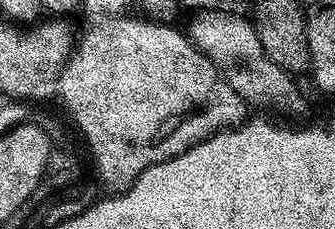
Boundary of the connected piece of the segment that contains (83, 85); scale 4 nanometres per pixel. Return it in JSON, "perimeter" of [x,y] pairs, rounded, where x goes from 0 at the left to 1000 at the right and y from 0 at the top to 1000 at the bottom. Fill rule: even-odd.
{"perimeter":[[[316,70],[307,87],[293,87],[272,118],[260,118],[257,162],[251,166],[251,205],[245,223],[230,223],[233,245],[221,245],[221,279],[209,279],[209,301],[197,310],[197,349],[185,349],[185,384],[197,384],[197,424],[182,432],[203,445],[206,472],[221,472],[233,524],[245,524],[251,546],[251,585],[263,633],[266,677],[275,686],[275,716],[293,729],[293,751],[304,764],[304,786],[328,830],[373,830],[442,742],[442,725],[466,725],[525,672],[549,672],[573,638],[585,638],[600,611],[615,611],[627,594],[642,594],[648,576],[696,568],[737,520],[734,489],[740,463],[681,376],[681,358],[651,310],[645,284],[609,240],[588,201],[567,183],[564,153],[552,135],[528,140],[528,118],[501,105],[463,105],[427,79],[394,87],[382,70]]]}

